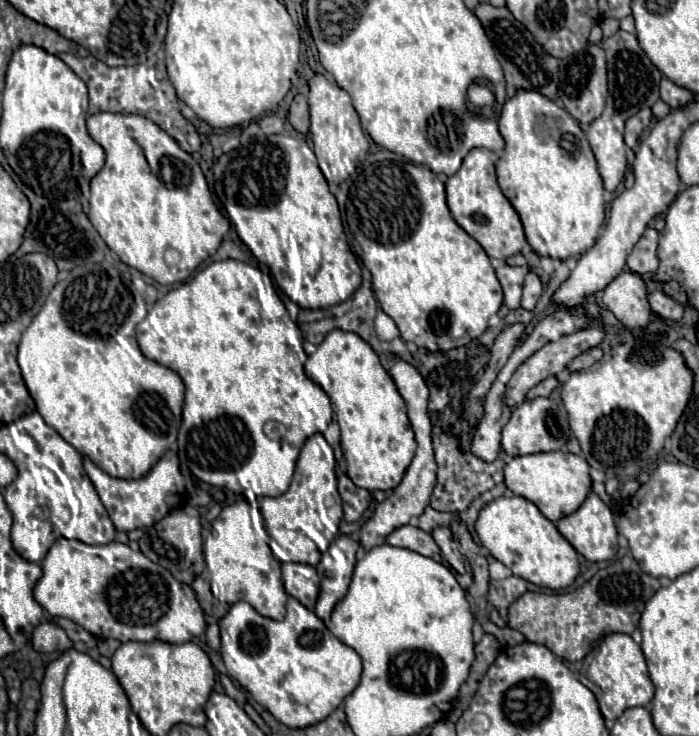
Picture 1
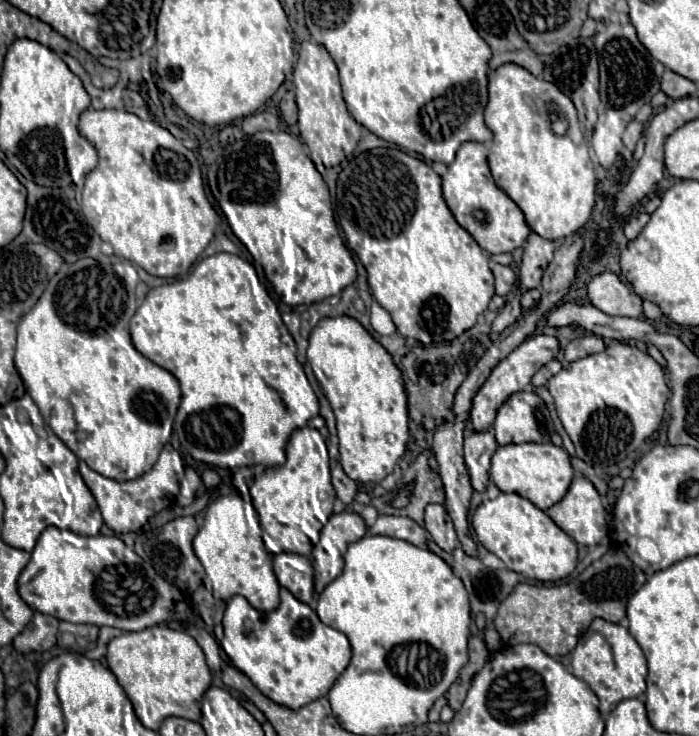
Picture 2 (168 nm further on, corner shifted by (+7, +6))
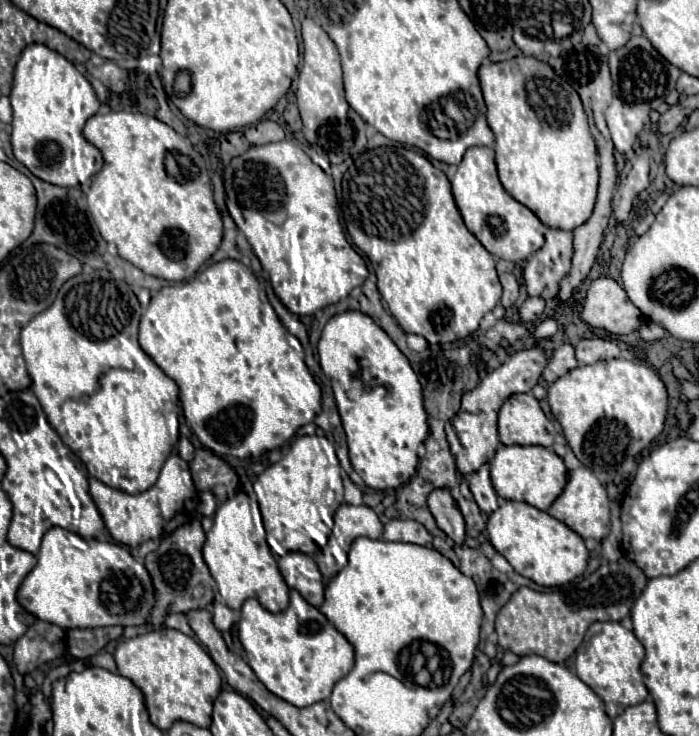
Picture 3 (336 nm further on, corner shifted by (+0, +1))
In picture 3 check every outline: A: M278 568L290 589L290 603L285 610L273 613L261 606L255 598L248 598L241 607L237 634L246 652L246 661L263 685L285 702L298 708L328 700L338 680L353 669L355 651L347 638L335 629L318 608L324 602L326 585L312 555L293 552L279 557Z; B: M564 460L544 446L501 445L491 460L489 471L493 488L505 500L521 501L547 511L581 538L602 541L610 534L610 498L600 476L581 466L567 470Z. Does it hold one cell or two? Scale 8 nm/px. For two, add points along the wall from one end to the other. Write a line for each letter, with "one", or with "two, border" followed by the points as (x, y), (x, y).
A: two, border (290, 589), (294, 589), (317, 608)
B: two, border (568, 470), (562, 490), (550, 503), (547, 510)

